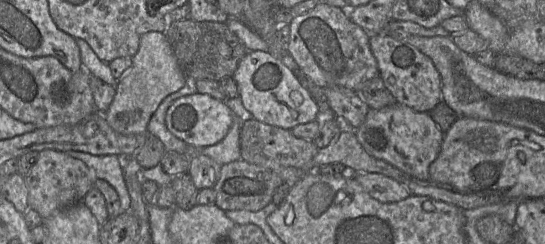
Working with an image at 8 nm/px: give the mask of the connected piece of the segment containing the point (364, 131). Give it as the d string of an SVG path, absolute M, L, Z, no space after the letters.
M398 103L379 110L370 109L365 121L354 133L369 155L424 181L429 180L429 167L438 156L444 138L444 132L430 114L414 111Z

